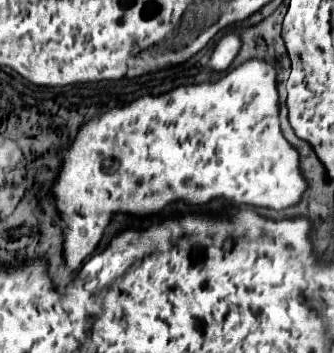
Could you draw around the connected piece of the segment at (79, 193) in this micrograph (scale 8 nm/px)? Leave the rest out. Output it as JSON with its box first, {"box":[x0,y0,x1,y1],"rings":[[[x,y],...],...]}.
{"box":[51,58,309,270],"rings":[[[251,58],[247,62],[243,62],[241,66],[237,66],[235,70],[229,70],[227,76],[221,76],[215,82],[201,82],[201,84],[187,84],[181,88],[173,88],[167,94],[147,94],[141,96],[133,102],[127,104],[119,104],[99,116],[93,116],[91,120],[83,122],[77,136],[67,144],[59,148],[59,160],[61,160],[61,172],[57,174],[57,180],[51,188],[51,194],[55,198],[55,208],[59,218],[65,222],[65,232],[63,232],[63,258],[69,270],[79,270],[83,260],[87,256],[91,256],[99,242],[103,240],[105,228],[109,226],[109,222],[113,222],[113,218],[117,214],[129,214],[135,218],[149,218],[149,216],[157,216],[161,214],[169,204],[173,202],[185,202],[187,206],[205,206],[213,200],[223,200],[229,204],[247,204],[247,206],[259,206],[259,208],[273,208],[273,210],[283,210],[289,206],[297,206],[303,196],[305,190],[309,188],[305,176],[303,176],[303,168],[301,168],[301,160],[299,160],[299,152],[285,140],[281,126],[279,126],[279,94],[277,94],[277,68],[265,60],[259,58]]]}

